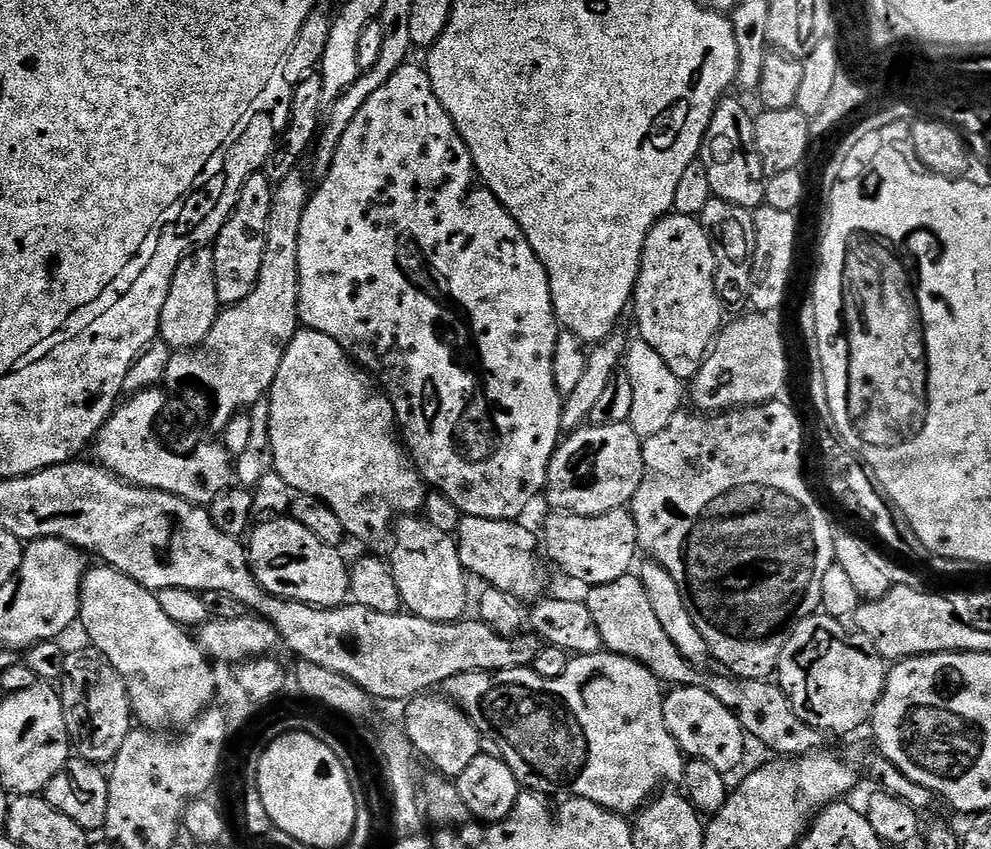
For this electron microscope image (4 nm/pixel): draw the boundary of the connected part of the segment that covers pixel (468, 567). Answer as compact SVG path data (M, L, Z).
M461 515L460 525L454 535L460 561L469 577L476 579L477 576L485 580L485 585L502 590L507 596L513 596L521 602L535 602L545 595L548 576L536 553L538 536L524 522Z

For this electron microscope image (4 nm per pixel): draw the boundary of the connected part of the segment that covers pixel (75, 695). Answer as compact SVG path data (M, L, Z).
M84 646L81 652L68 652L60 700L64 704L64 717L71 743L78 751L79 759L92 764L107 765L115 760L122 742L126 742L134 728L132 703L124 685L124 679L114 670L112 663L91 646Z

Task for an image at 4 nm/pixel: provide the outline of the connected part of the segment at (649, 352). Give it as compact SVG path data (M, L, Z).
M636 338L628 345L628 352L622 361L622 372L630 378L630 386L634 390L634 407L630 409L630 418L627 423L641 438L647 438L658 434L658 430L666 430L670 418L674 418L676 412L681 411L683 400L686 400L685 385L662 362L658 350L650 346L646 341Z

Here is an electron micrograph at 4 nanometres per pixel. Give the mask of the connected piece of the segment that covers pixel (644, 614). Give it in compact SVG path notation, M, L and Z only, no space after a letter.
M629 574L609 584L589 587L587 592L588 609L590 614L594 614L594 623L598 625L598 634L602 634L602 642L607 651L644 664L655 674L661 685L706 689L720 699L722 706L736 715L745 733L753 741L756 739L758 743L765 744L777 757L805 756L825 747L825 733L798 718L790 698L781 690L779 683L771 679L742 680L728 674L711 676L708 672L700 672L704 670L682 658L678 646L670 642L666 630L662 630L662 625L658 623L658 617L650 606L650 598L646 598L646 590L635 575Z

